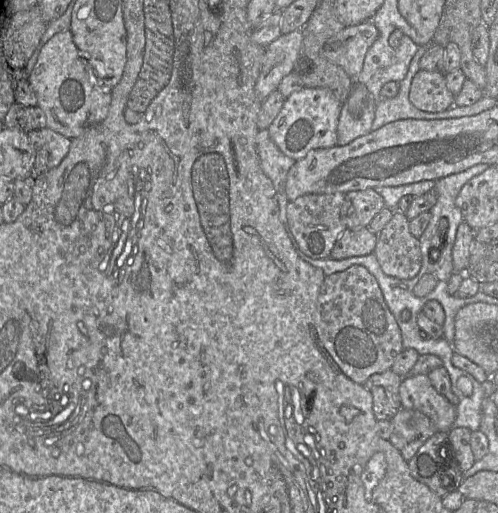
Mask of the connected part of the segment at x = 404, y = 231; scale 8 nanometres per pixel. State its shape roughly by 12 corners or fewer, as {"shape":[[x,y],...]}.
{"shape":[[393,212],[374,254],[386,275],[411,279],[422,265],[406,214]]}

